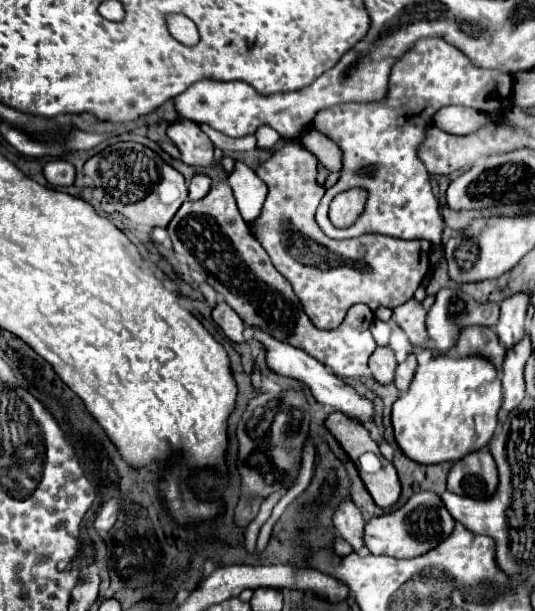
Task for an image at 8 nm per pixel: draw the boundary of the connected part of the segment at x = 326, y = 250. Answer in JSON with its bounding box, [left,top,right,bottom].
[247,149,431,329]

